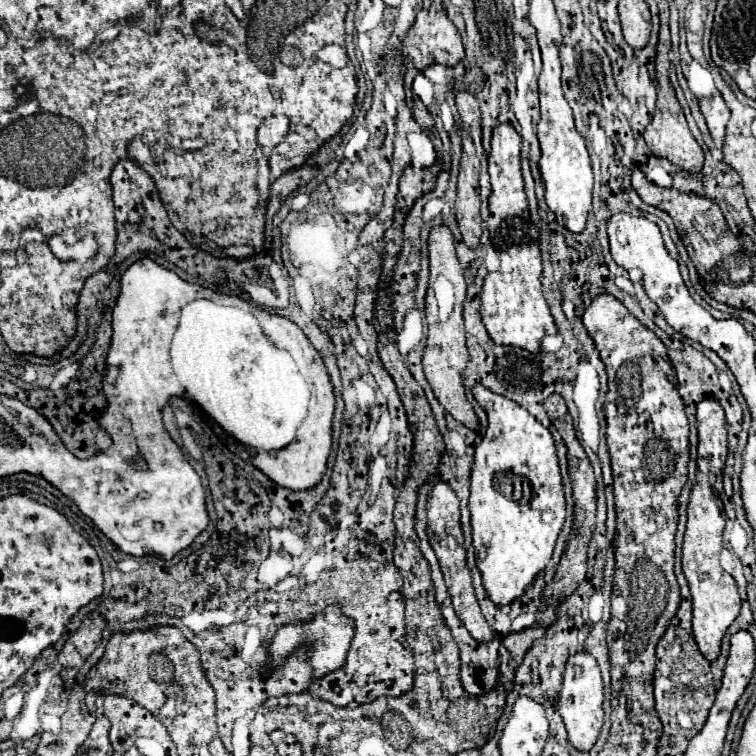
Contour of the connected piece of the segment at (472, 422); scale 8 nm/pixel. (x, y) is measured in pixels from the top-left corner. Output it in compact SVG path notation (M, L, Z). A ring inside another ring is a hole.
M434 226L428 236L430 250L430 282L426 292L426 320L428 320L428 340L424 350L424 374L428 384L434 390L434 396L444 406L444 410L462 422L466 428L478 428L478 418L466 400L462 370L468 362L466 336L464 336L464 320L462 320L462 304L466 298L466 280L458 256L454 252L454 238L448 226Z

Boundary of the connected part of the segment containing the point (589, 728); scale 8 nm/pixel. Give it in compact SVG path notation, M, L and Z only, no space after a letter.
M586 650L570 654L566 660L564 674L562 674L562 688L558 692L558 712L568 730L570 744L580 752L590 750L600 734L600 728L604 722L602 702L604 702L604 686L602 686L600 668L598 668L596 658Z

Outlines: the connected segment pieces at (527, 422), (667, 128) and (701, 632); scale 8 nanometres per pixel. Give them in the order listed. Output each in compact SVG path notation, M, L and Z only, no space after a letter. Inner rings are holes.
M476 384L472 388L472 394L488 416L488 430L482 436L482 442L476 446L474 466L470 476L468 510L472 524L472 546L474 552L478 554L478 570L482 574L482 584L488 598L494 604L510 604L528 588L528 584L534 582L536 574L546 568L552 556L556 538L566 518L562 476L558 468L558 456L552 434L542 424L538 424L534 416L530 416L514 400L494 394L482 384Z
M662 92L658 96L658 100L656 100L656 112L654 112L650 124L646 126L644 140L646 140L648 148L654 152L654 156L666 158L672 164L676 164L678 168L686 170L686 172L700 172L702 162L704 162L704 152L698 146L698 142L694 140L694 136L690 134L686 118L684 118L684 112L682 112L682 108L680 108L674 92Z
M702 400L696 406L696 428L698 428L698 472L688 498L688 524L682 546L682 570L692 592L692 634L706 660L716 660L720 654L720 640L728 626L740 612L740 596L736 582L720 566L722 552L722 530L724 516L718 504L722 490L722 468L728 454L726 442L726 418L724 410L716 400Z

